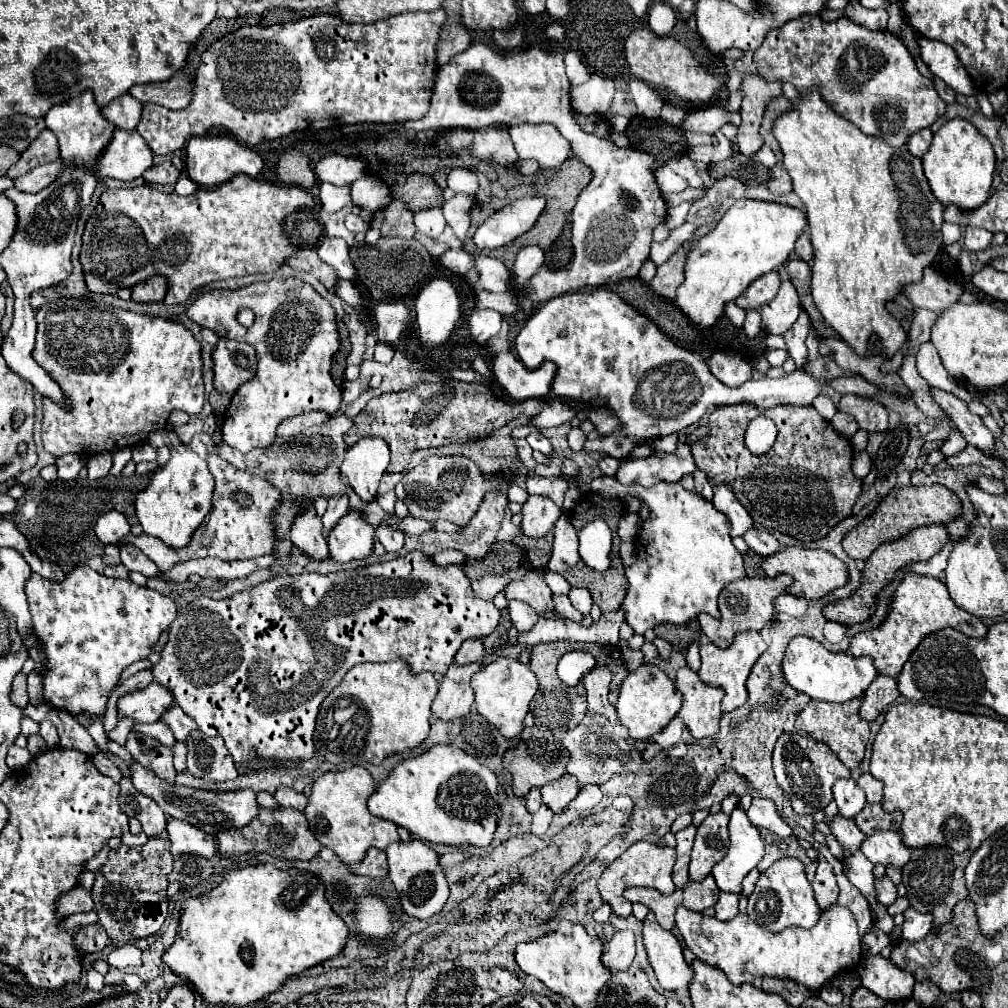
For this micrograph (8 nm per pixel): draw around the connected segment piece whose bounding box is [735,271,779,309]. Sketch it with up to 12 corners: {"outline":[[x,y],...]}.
{"outline":[[769,271],[753,281],[735,303],[757,309],[779,289],[779,273]]}

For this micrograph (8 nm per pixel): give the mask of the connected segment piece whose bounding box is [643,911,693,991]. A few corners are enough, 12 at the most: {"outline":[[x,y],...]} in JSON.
{"outline":[[651,911],[643,943],[659,985],[687,989],[693,971]]}

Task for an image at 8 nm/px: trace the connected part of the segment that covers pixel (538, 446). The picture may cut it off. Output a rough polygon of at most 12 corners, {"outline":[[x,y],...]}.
{"outline":[[537,431],[527,437],[529,445],[543,455],[551,455],[553,447],[547,437]]}

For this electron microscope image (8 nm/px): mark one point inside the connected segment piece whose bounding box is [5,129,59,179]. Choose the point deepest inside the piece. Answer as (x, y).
(44, 150)

